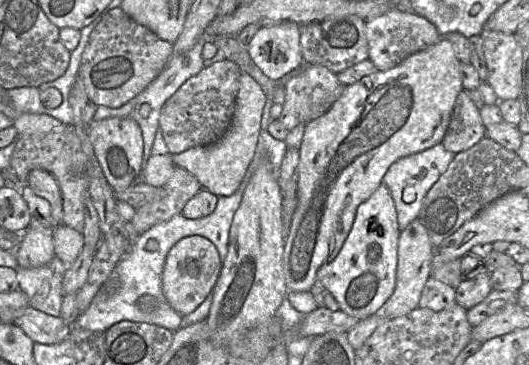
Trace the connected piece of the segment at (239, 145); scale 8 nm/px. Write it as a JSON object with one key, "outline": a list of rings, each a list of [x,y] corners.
{"outline":[[[241,71],[235,110],[228,130],[211,145],[192,147],[172,155],[175,165],[193,174],[203,188],[216,196],[232,195],[240,186],[254,156],[266,100],[261,86],[248,73]]]}

